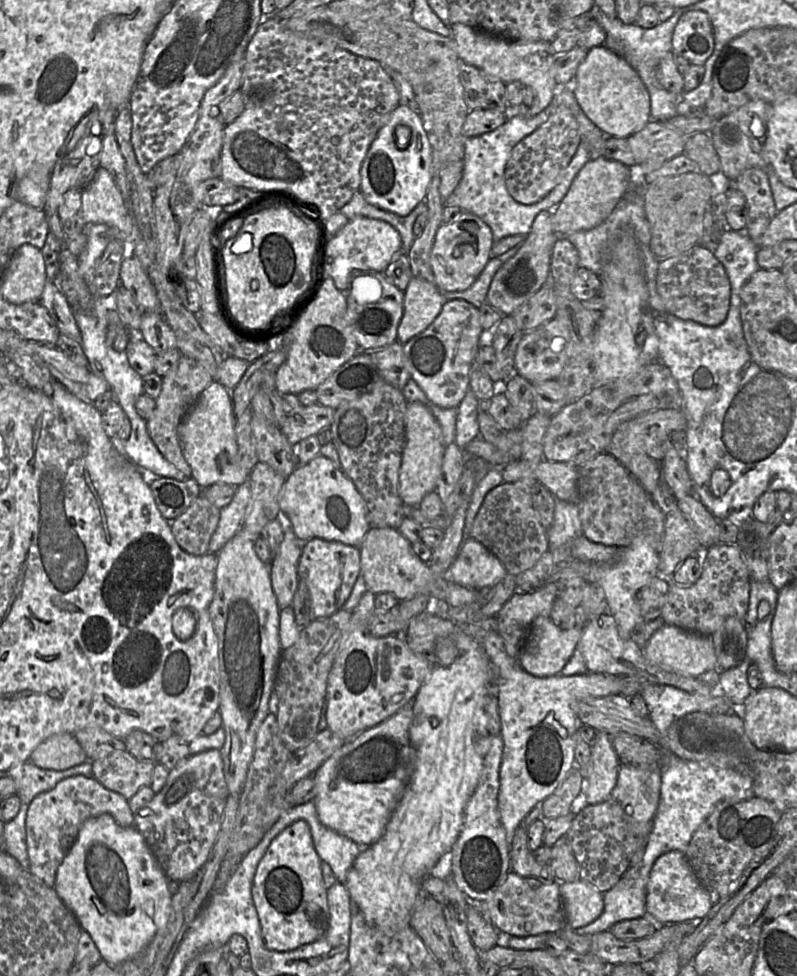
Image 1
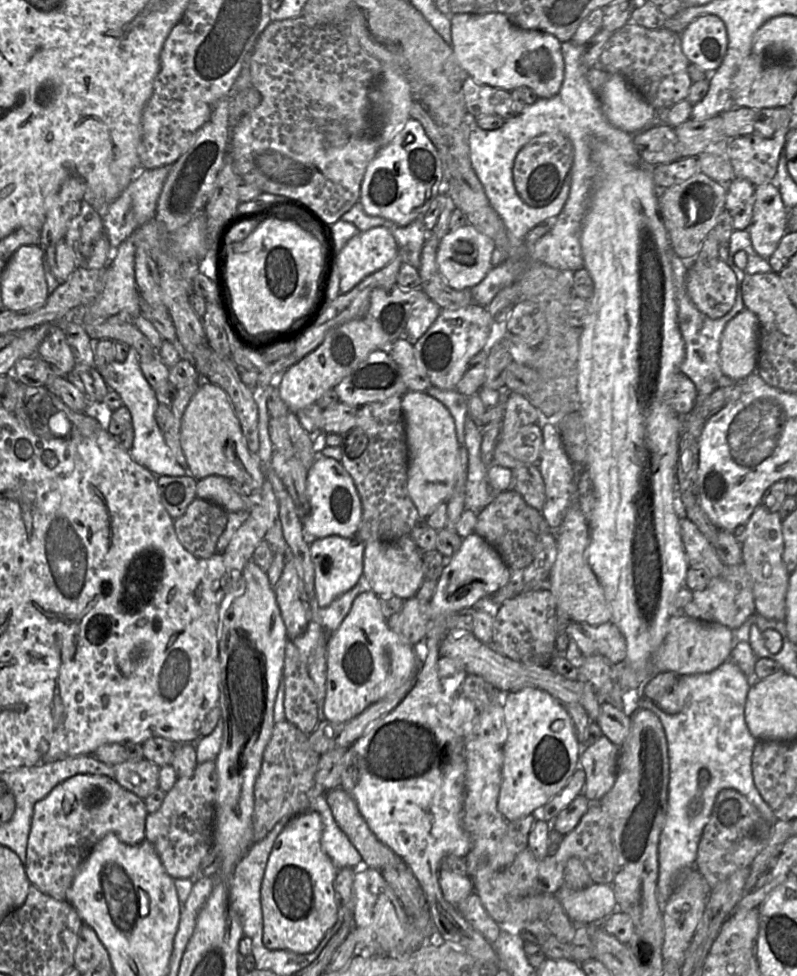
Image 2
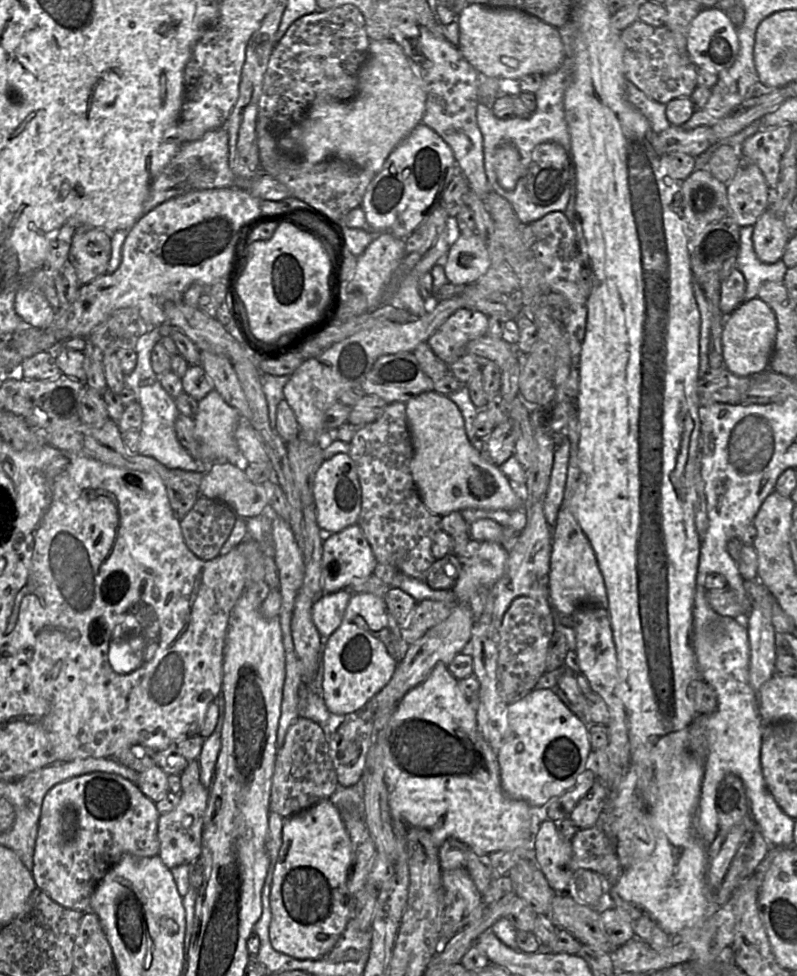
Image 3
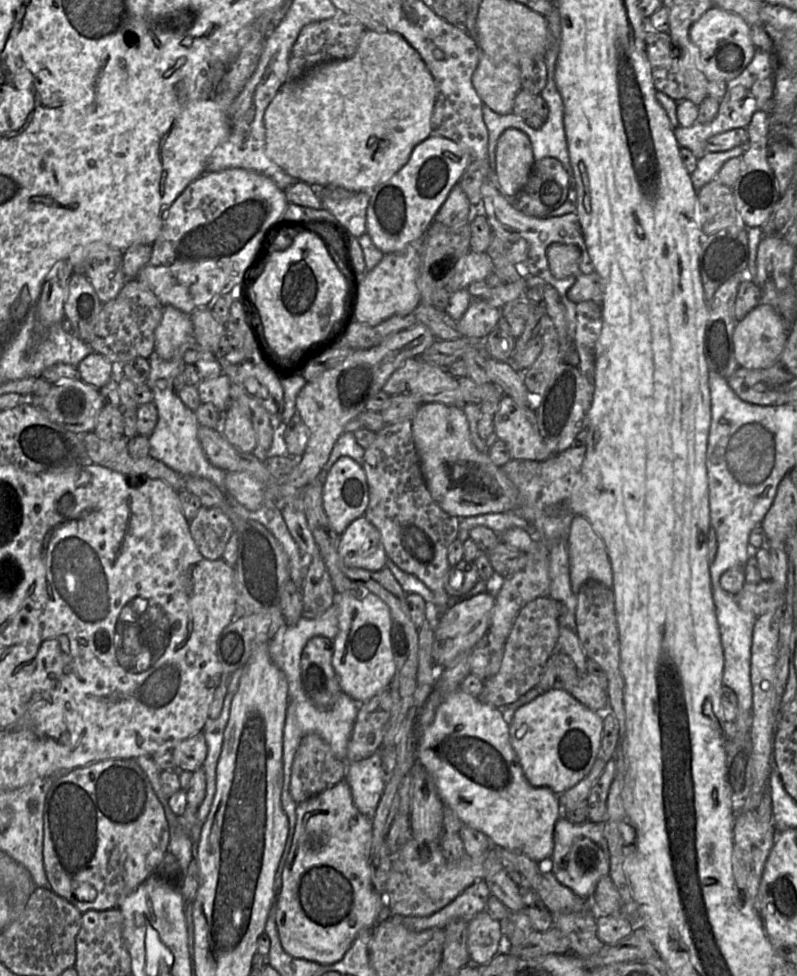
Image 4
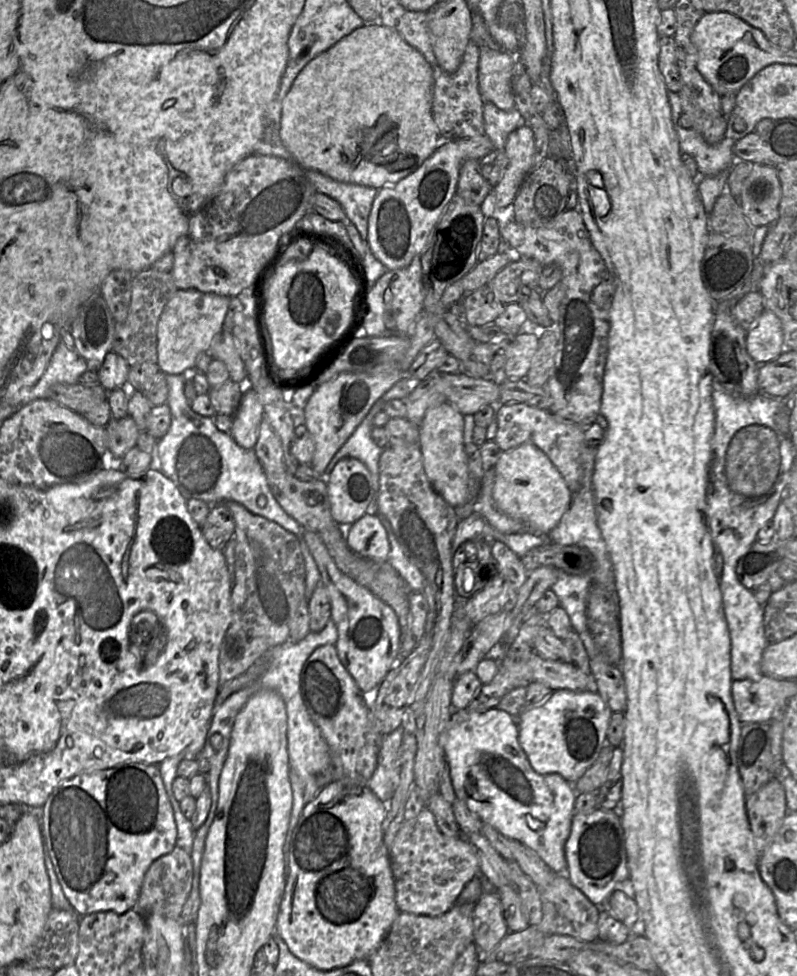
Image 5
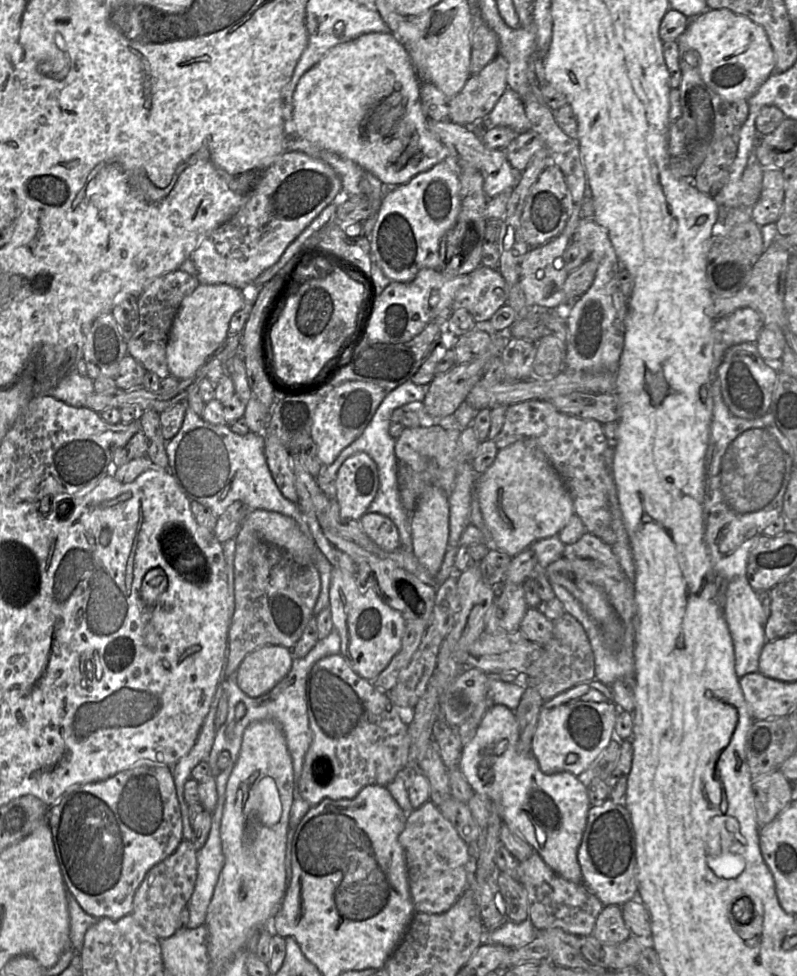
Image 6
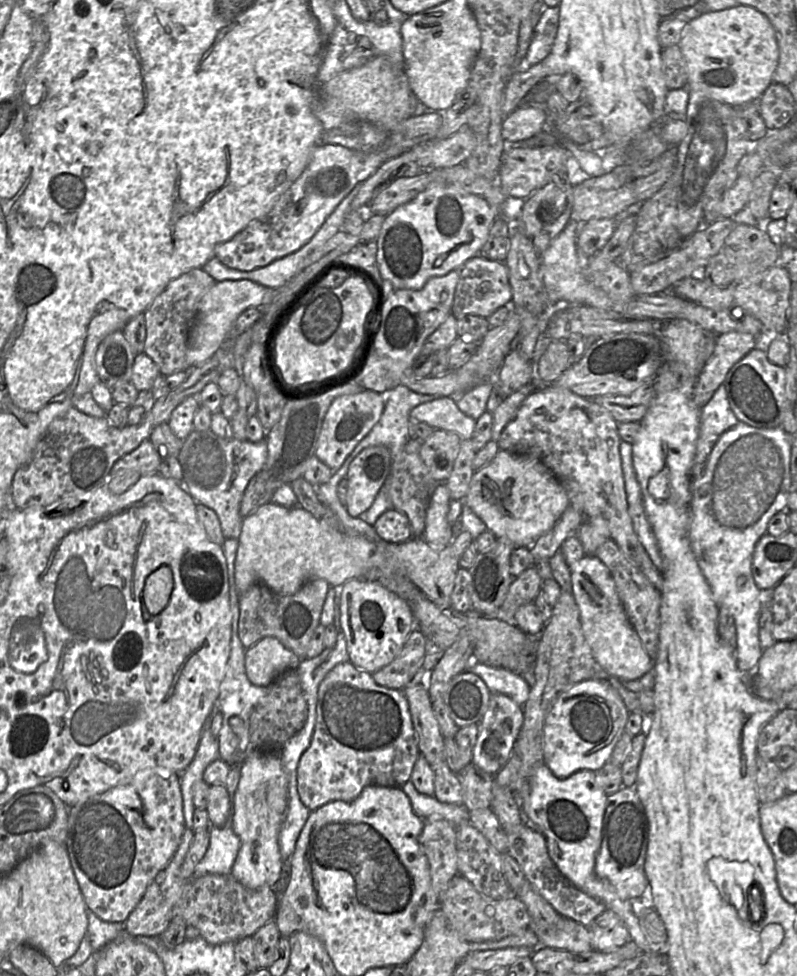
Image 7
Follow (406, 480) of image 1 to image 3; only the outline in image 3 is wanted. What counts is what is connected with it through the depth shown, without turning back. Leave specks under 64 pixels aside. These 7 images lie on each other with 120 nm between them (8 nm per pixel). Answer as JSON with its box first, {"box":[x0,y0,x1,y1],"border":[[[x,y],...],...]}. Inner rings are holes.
{"box":[405,391,525,516],"border":[[[435,391],[424,392],[409,399],[405,406],[406,420],[413,447],[411,475],[422,502],[431,513],[444,516],[469,508],[525,510],[525,500],[513,489],[510,480],[500,467],[492,463],[468,439],[461,411],[448,396]]]}

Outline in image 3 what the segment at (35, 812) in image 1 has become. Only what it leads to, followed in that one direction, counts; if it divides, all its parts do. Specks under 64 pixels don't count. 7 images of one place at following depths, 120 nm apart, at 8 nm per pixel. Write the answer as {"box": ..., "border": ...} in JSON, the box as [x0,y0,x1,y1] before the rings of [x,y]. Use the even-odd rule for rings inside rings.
{"box":[31,772,160,912],"border":[[[92,772],[72,777],[53,786],[45,795],[42,803],[41,815],[39,819],[38,832],[36,837],[35,849],[33,854],[33,869],[31,870],[36,887],[44,891],[53,901],[63,907],[86,912],[89,910],[90,898],[96,886],[123,856],[134,855],[137,857],[153,857],[159,855],[160,841],[158,838],[158,820],[160,813],[156,808],[155,802],[144,795],[138,786],[128,779],[118,774],[105,772]]]}

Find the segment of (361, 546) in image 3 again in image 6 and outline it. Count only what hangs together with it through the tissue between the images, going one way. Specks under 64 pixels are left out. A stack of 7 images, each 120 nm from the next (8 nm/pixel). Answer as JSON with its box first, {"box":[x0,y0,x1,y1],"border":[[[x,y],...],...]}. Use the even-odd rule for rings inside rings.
{"box":[360,513,400,551],"border":[[[366,513],[360,519],[360,524],[379,547],[386,551],[394,551],[400,547],[399,532],[394,522],[379,513]]]}

